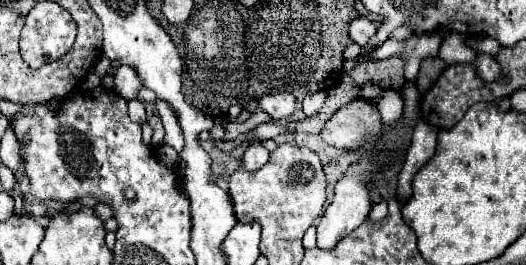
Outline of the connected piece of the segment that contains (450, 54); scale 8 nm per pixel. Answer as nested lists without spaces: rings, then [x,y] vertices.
[[[452,32],[443,41],[439,57],[447,63],[453,65],[457,63],[471,63],[476,57],[476,52],[466,45],[466,36],[457,32]]]

